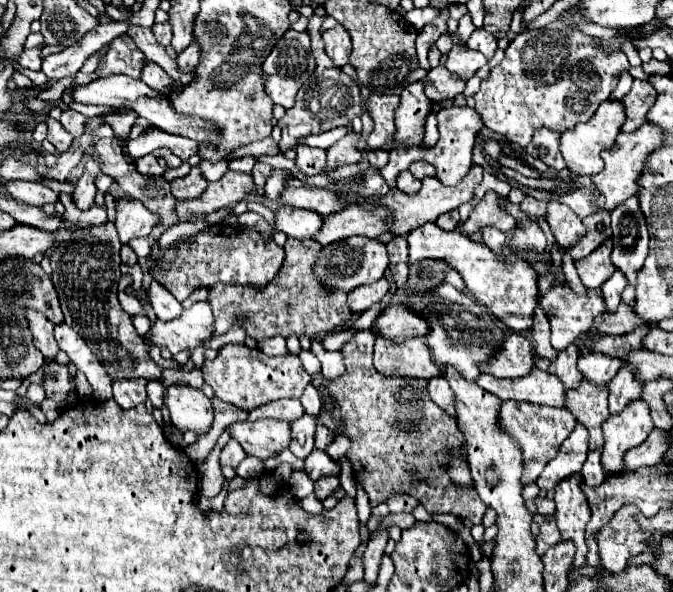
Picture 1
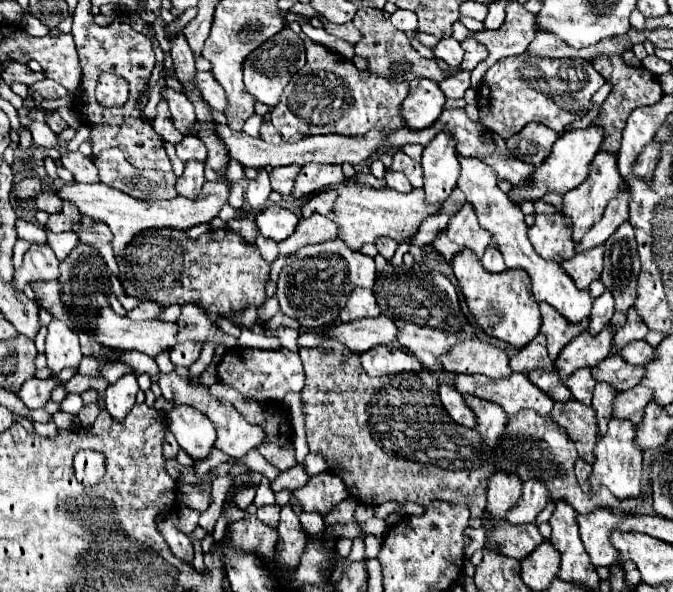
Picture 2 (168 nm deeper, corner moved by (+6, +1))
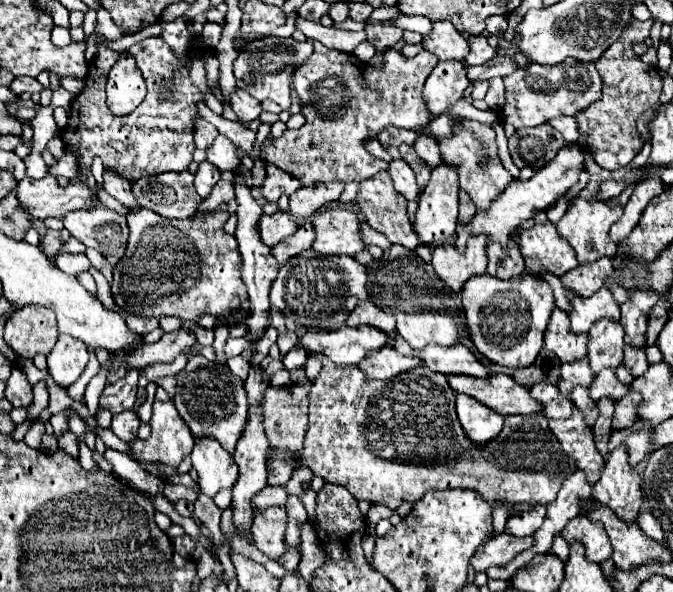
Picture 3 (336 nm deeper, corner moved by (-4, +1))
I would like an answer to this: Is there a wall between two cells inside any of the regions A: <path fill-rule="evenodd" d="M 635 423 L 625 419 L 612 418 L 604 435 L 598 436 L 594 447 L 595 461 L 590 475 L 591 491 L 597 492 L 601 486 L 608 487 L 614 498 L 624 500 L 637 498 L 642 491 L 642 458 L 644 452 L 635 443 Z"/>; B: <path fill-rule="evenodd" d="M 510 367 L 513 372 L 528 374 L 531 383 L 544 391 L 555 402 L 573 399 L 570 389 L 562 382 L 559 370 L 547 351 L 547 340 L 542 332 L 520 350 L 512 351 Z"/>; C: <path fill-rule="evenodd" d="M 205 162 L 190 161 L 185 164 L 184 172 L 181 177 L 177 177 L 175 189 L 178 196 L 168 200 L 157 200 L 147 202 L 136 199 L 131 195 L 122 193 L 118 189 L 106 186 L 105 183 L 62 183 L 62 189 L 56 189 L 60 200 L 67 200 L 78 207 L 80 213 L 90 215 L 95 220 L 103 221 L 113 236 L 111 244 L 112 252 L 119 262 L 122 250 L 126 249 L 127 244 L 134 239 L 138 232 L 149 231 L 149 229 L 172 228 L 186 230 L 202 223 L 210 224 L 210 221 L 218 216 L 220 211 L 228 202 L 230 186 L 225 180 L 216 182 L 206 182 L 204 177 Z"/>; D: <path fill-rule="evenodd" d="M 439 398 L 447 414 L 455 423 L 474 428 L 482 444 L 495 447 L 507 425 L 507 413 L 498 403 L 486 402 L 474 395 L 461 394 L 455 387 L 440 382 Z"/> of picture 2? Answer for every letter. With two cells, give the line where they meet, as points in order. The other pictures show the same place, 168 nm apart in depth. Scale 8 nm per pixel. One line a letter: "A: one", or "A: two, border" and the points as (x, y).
A: one
B: two, border (555, 368), (551, 370), (533, 369), (528, 374)
C: two, border (205, 181), (199, 193), (193, 198), (178, 196)
D: two, border (463, 394), (465, 404), (473, 412), (476, 419), (474, 427)

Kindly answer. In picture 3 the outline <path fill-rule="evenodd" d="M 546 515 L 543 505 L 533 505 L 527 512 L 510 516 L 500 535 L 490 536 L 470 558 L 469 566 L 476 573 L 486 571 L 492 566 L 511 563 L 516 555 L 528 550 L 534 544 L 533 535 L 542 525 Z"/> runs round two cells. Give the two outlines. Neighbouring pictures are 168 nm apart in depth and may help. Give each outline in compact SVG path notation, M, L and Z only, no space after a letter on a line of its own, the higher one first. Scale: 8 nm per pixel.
M533 505L527 512L516 513L510 516L504 526L504 533L516 538L533 536L542 525L546 515L546 508L543 505Z
M508 533L490 536L470 558L469 566L474 568L476 573L486 571L492 566L504 566L511 563L516 555L528 550L534 544L533 536L516 538Z

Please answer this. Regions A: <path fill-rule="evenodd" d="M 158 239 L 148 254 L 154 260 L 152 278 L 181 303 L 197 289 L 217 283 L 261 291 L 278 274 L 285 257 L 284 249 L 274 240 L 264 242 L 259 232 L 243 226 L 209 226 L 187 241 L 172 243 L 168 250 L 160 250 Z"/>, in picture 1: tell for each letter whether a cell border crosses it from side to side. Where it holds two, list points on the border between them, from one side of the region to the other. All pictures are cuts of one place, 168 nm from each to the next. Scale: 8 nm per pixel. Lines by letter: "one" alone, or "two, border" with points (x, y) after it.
A: one

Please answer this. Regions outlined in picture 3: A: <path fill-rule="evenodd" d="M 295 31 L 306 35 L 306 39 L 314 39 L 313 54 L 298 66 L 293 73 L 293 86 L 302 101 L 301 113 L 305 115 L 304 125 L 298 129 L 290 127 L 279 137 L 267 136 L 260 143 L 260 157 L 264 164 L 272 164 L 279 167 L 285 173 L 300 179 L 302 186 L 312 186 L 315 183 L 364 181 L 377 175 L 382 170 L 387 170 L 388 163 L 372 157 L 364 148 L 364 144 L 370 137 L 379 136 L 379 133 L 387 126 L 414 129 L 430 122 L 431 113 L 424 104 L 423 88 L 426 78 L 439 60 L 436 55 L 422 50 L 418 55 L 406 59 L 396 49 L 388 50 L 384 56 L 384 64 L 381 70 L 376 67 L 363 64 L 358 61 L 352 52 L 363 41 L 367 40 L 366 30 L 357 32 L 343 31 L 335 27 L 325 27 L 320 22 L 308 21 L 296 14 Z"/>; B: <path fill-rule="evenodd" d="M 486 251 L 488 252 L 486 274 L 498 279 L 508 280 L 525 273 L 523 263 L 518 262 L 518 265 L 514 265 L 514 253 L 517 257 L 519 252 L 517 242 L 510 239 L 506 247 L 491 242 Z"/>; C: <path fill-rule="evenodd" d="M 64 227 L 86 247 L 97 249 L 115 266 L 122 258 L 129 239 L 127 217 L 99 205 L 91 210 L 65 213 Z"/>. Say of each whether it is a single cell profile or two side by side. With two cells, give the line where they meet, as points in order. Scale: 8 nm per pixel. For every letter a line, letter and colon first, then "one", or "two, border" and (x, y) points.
A: two, border (315, 42), (318, 41), (329, 48), (343, 52), (346, 51), (351, 54)
B: one
C: one

